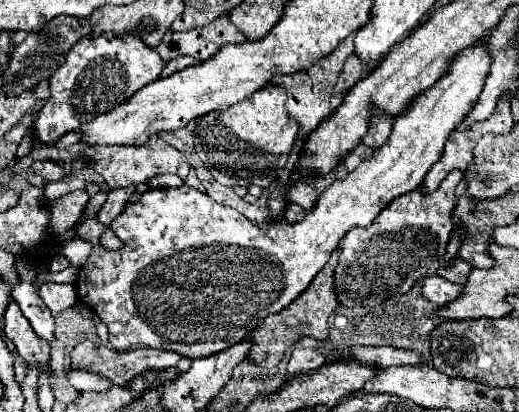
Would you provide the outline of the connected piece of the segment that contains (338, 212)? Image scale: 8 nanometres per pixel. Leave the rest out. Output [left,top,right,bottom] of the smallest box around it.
[72,38,492,386]

